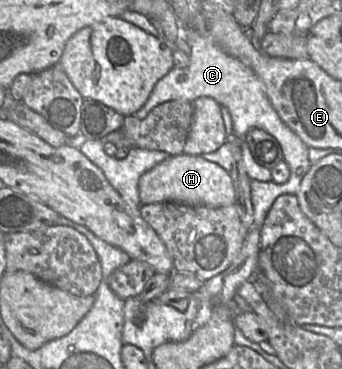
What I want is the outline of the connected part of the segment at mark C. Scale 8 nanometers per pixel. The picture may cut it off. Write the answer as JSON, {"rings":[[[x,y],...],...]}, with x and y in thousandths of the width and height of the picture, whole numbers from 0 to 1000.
{"rings":[[[529,70],[532,98],[556,125],[553,176],[544,184],[506,182],[450,230],[424,282],[386,314],[418,322],[459,285],[488,274],[564,276],[579,263],[623,266],[643,287],[667,295],[678,325],[678,360],[696,377],[713,377],[737,347],[775,352],[819,390],[827,436],[845,453],[845,485],[827,499],[798,491],[769,493],[731,485],[734,547],[743,572],[743,610],[763,615],[784,572],[810,534],[827,526],[865,526],[886,477],[909,442],[901,431],[901,398],[833,339],[795,290],[775,236],[746,195],[693,157],[661,144],[594,87]]]}

